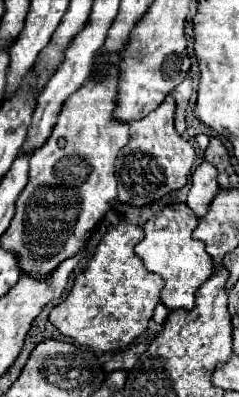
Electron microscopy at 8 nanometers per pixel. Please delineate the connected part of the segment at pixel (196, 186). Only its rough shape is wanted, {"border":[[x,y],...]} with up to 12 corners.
{"border":[[203,161],[187,205],[199,219],[217,195],[217,169]]}

